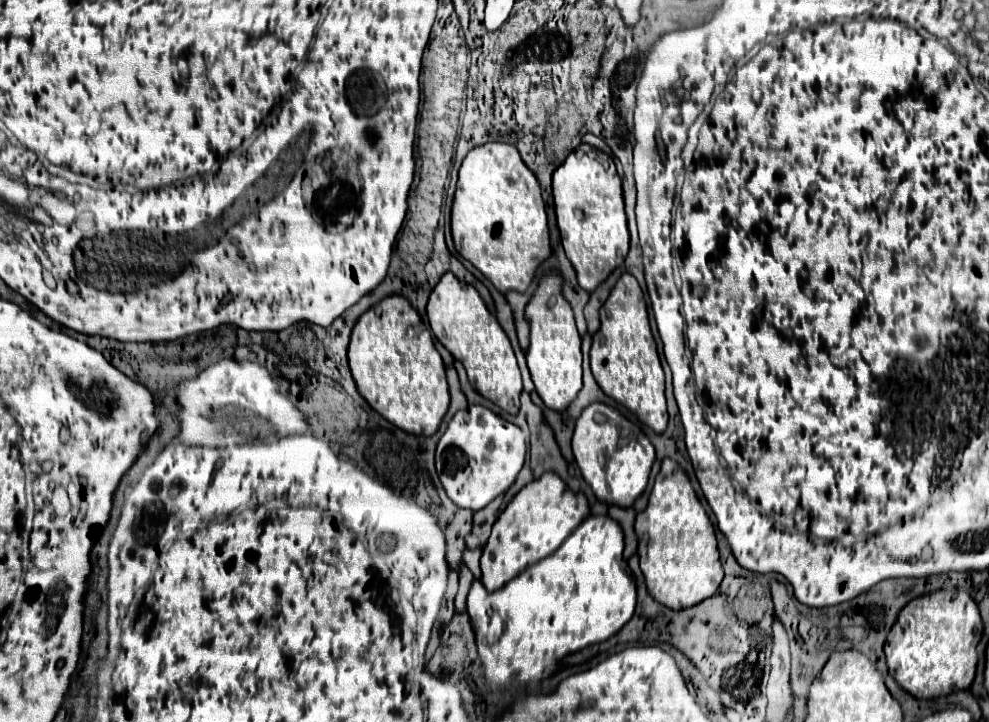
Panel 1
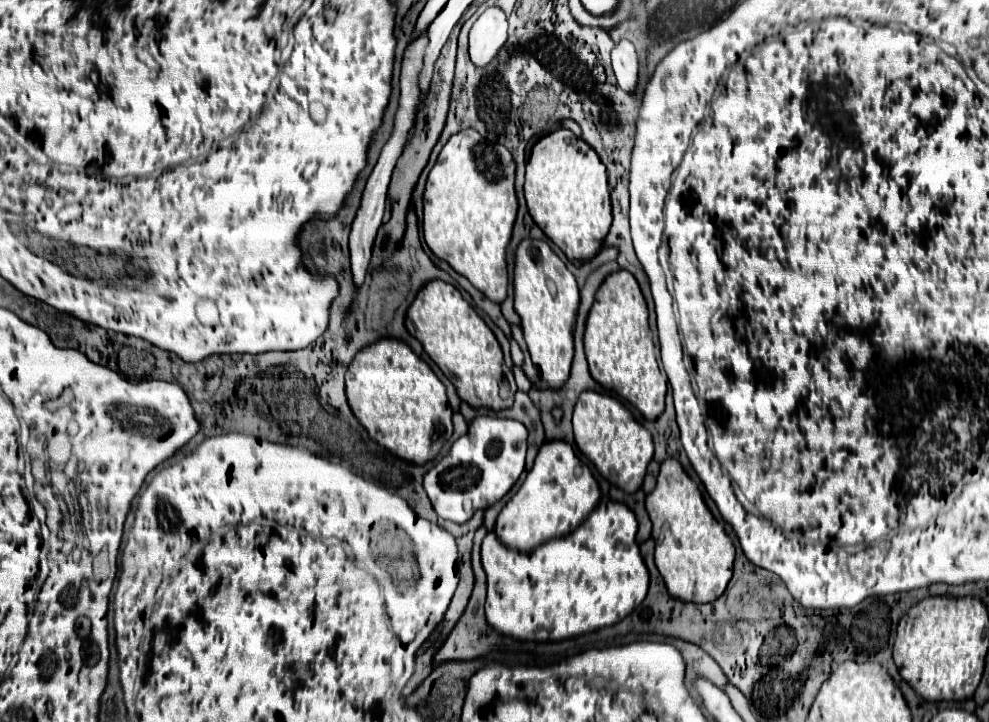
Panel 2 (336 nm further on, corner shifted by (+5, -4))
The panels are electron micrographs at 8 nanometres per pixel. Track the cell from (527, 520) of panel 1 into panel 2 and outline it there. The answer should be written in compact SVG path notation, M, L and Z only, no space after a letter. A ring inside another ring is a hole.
M563 440L545 442L539 448L535 464L523 486L501 510L495 524L495 534L505 546L521 552L533 550L549 538L573 532L595 510L599 496L601 492L597 480L593 478L589 466L577 458L575 450Z

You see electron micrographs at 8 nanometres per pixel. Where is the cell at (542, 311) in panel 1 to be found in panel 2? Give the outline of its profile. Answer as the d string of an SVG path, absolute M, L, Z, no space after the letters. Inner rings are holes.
M525 238L515 252L515 302L513 308L521 318L525 342L543 386L559 388L569 378L573 360L573 322L579 308L579 288L575 276L563 260L543 240Z

